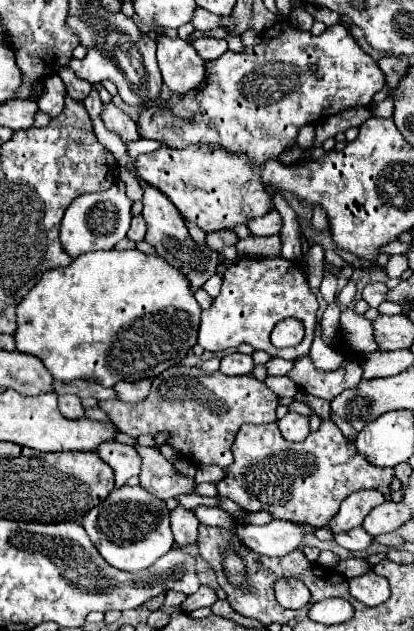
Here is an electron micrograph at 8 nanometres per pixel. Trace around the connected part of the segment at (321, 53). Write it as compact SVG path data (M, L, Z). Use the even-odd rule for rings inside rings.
M281 21L263 33L263 41L259 45L241 53L225 51L223 57L207 61L201 89L185 95L171 93L165 107L145 109L137 119L137 129L141 137L159 141L167 147L183 149L193 143L215 143L233 153L247 153L255 163L263 163L265 159L277 159L285 147L291 147L305 123L319 121L351 107L367 107L373 103L373 95L381 91L383 85L383 71L357 45L343 25L331 25L319 37L313 37L309 31L301 31L289 21ZM309 65L315 65L317 73L311 73Z

